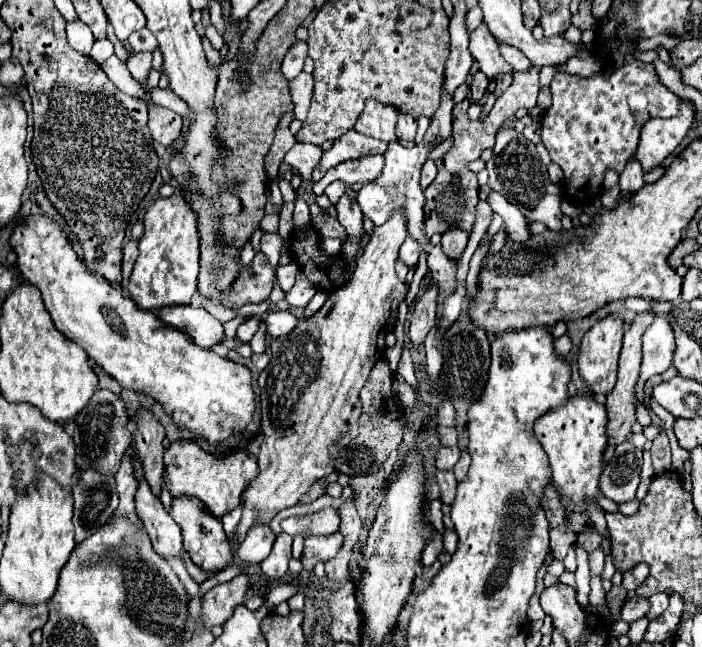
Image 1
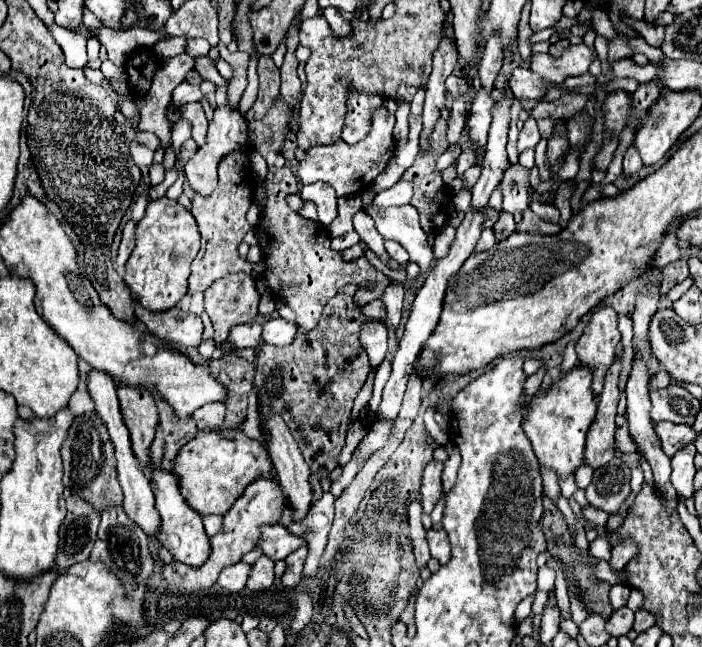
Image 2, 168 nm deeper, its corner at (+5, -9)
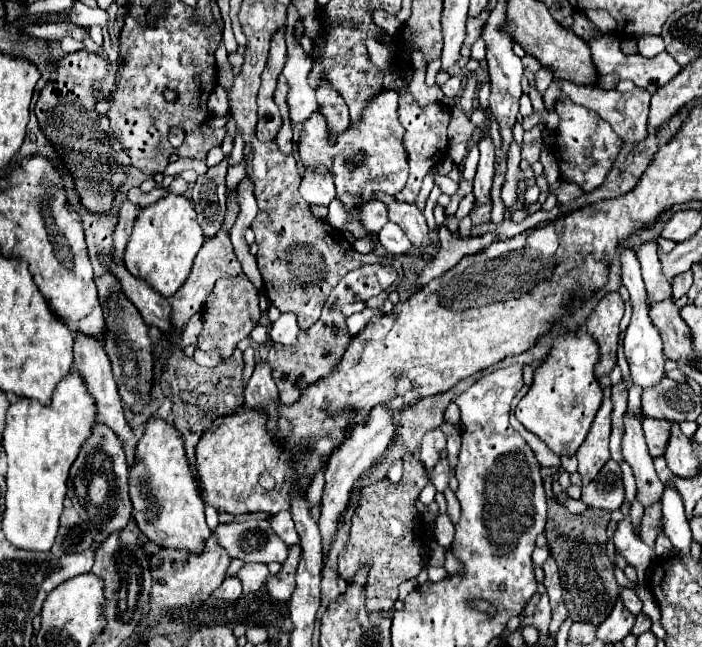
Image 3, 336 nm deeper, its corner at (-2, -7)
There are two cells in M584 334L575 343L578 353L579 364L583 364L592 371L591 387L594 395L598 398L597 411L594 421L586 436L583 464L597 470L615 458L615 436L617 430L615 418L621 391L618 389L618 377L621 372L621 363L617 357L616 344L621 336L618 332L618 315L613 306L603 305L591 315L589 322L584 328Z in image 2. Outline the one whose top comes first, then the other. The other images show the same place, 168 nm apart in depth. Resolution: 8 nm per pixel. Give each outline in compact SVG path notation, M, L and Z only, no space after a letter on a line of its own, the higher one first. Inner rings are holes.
M603 305L591 315L584 334L575 343L579 364L592 371L591 387L596 397L602 393L606 371L617 360L616 344L621 336L618 332L618 315L613 306Z
M619 359L606 371L602 393L598 395L597 411L586 436L583 464L597 470L615 458L615 418L621 391L618 377L621 370Z

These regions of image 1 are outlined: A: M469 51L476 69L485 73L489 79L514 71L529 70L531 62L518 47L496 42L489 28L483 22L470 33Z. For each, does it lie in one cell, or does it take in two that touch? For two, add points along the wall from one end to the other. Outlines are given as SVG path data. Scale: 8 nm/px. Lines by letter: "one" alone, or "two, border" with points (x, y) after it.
A: two, border (497, 42), (497, 48), (502, 58), (514, 70)

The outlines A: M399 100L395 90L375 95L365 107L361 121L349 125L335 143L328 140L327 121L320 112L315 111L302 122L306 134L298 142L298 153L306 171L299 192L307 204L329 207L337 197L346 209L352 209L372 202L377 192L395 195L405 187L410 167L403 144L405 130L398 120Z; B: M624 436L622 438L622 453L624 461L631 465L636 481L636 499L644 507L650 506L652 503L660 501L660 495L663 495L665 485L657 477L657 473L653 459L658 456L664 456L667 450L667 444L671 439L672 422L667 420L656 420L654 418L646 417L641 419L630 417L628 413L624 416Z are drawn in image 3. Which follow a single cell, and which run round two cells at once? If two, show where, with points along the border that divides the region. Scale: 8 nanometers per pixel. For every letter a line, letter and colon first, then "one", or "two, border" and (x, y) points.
A: two, border (306, 169), (316, 165), (322, 166), (332, 177), (336, 196)
B: two, border (642, 421), (641, 429), (644, 440), (648, 453), (653, 458)

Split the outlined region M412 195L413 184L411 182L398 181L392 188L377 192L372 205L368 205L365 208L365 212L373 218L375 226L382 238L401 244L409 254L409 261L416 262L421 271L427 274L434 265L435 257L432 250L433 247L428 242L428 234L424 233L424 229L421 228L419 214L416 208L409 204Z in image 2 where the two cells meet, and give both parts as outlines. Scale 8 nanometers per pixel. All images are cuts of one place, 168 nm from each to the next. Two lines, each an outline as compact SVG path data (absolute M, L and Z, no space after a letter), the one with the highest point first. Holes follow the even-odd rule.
M398 181L392 188L377 192L372 205L377 208L402 206L409 203L413 195L413 184L411 182Z
M409 203L384 208L368 205L365 212L373 218L382 238L401 244L409 254L409 261L416 262L422 272L431 271L435 259L433 247L428 242L428 234L421 228L414 206Z

